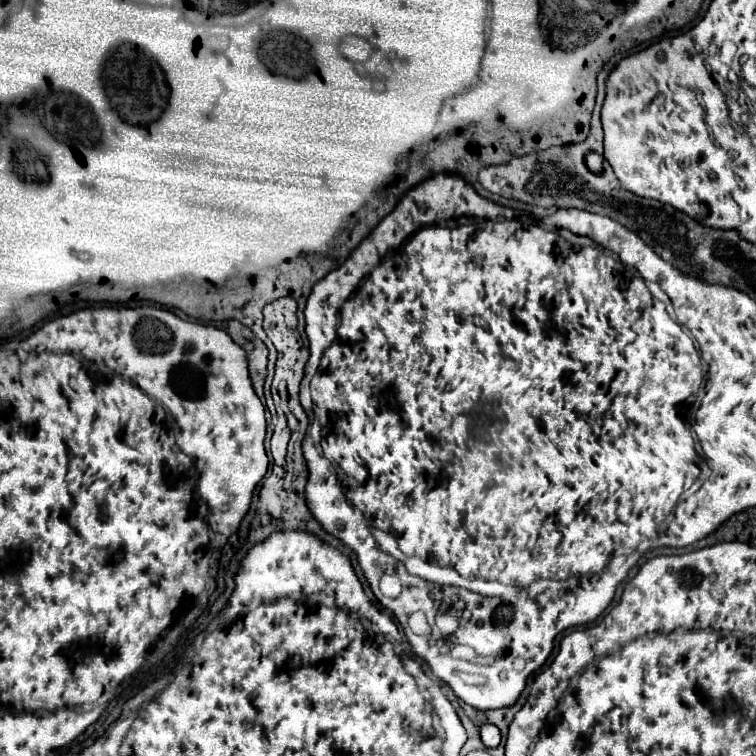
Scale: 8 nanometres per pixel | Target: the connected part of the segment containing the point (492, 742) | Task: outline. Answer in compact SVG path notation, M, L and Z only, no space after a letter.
M484 724L480 728L480 736L486 748L496 748L500 744L500 730L494 724Z

